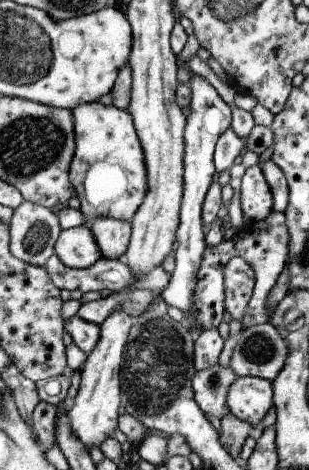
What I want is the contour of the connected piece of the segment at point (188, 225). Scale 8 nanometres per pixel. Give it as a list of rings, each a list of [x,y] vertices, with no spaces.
[[[195,75],[190,79],[191,111],[187,117],[184,130],[185,152],[183,155],[183,196],[179,213],[177,229],[178,249],[176,249],[175,270],[169,284],[160,292],[162,299],[168,305],[174,305],[186,314],[186,324],[200,328],[195,318],[189,313],[193,306],[193,293],[197,284],[197,273],[203,258],[203,251],[207,246],[201,209],[206,192],[212,183],[215,165],[213,153],[218,138],[231,127],[231,107],[220,97],[216,89],[202,76]]]

